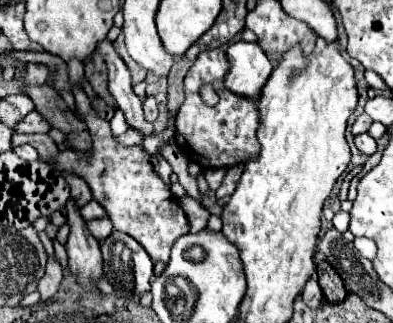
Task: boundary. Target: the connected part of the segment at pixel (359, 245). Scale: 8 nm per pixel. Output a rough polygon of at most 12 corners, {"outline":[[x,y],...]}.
{"outline":[[356,238],[354,246],[360,256],[372,260],[376,246],[368,238]]}

